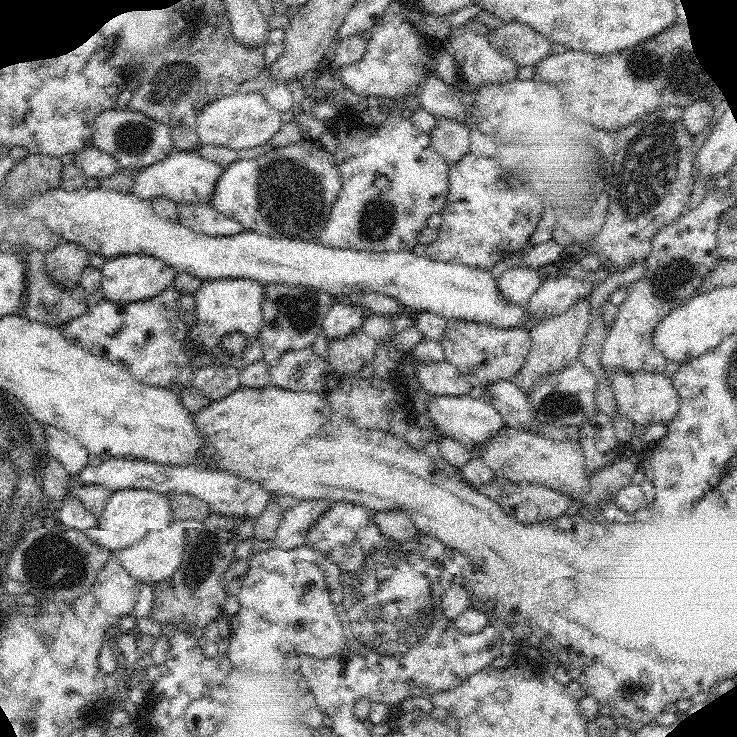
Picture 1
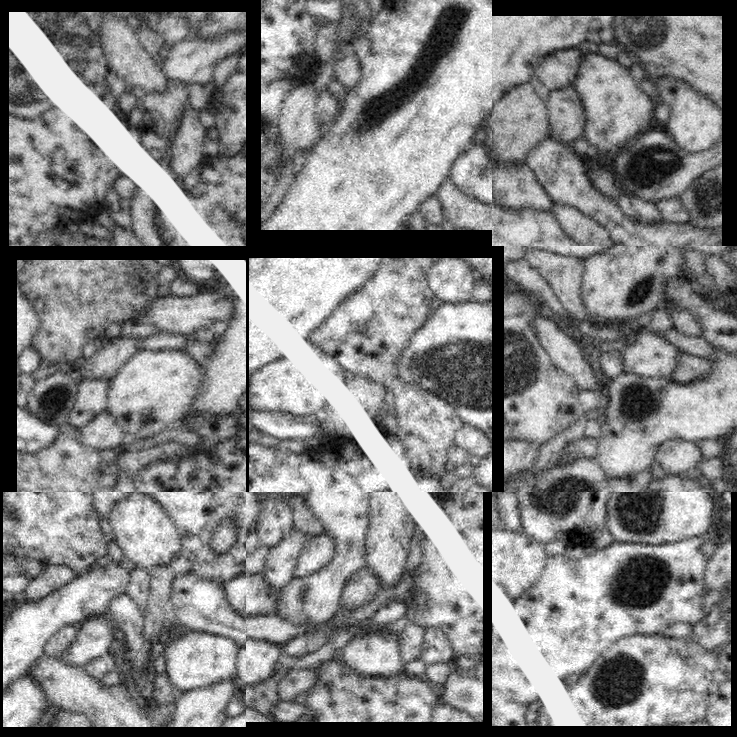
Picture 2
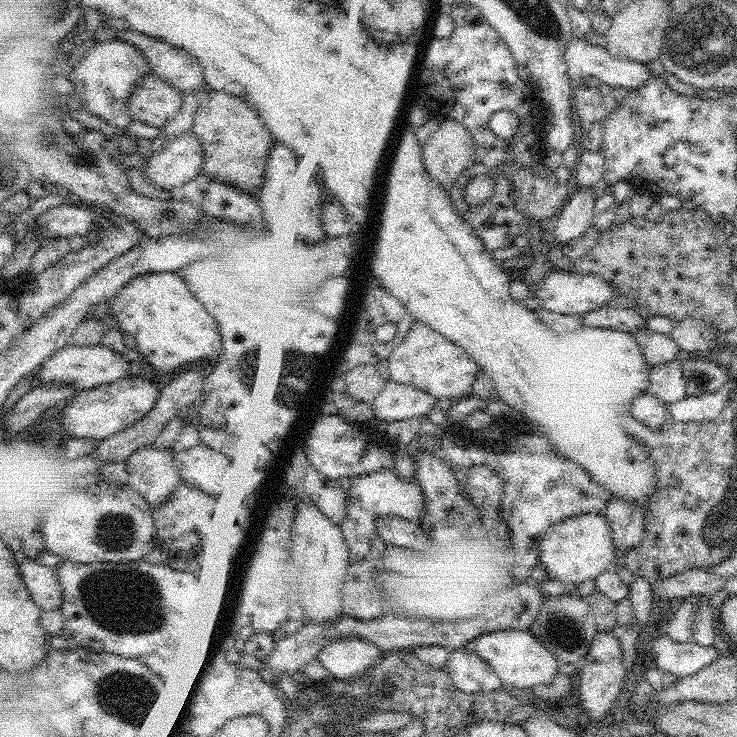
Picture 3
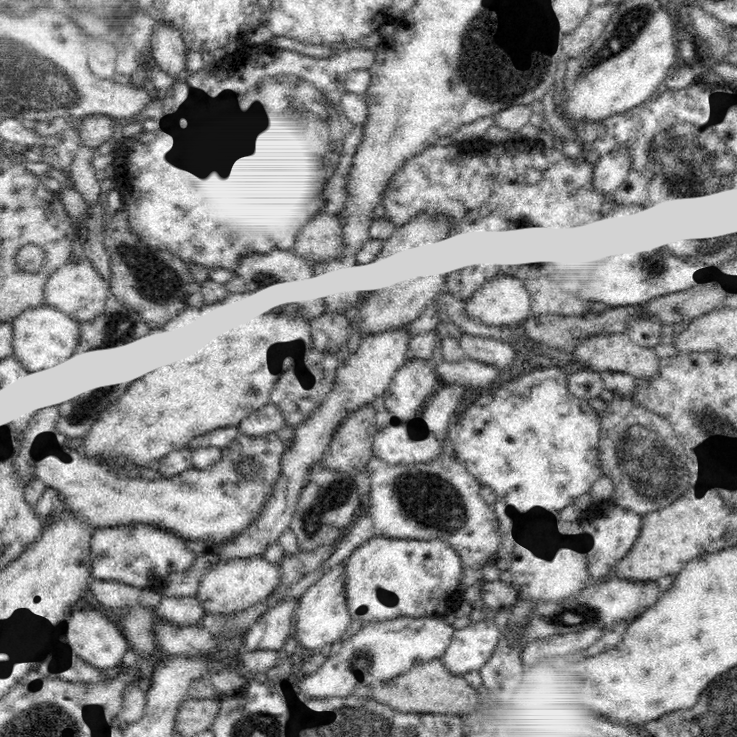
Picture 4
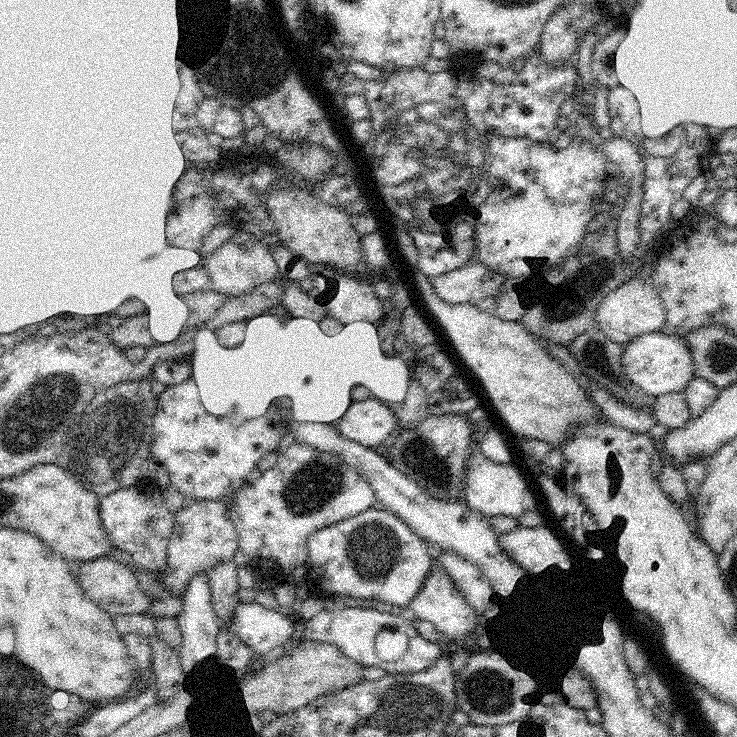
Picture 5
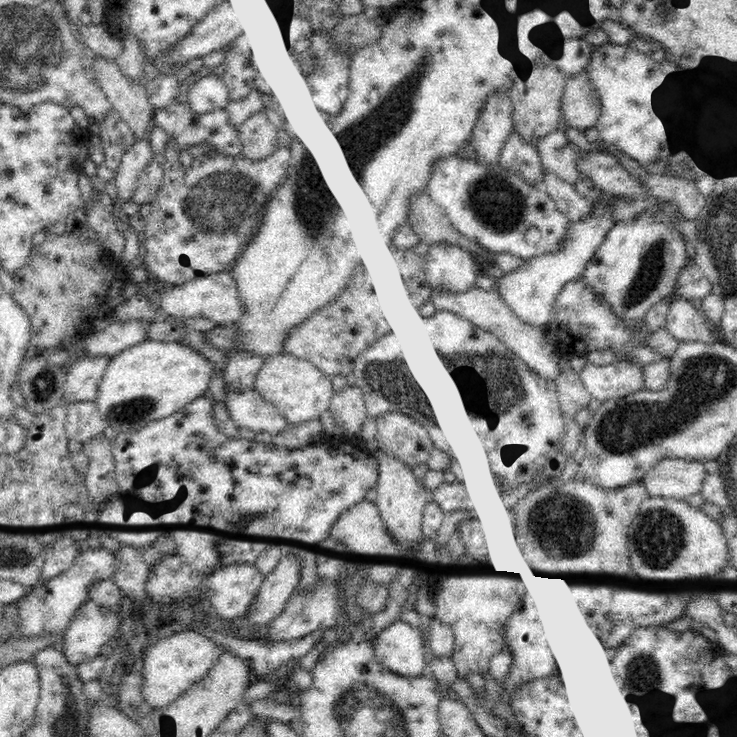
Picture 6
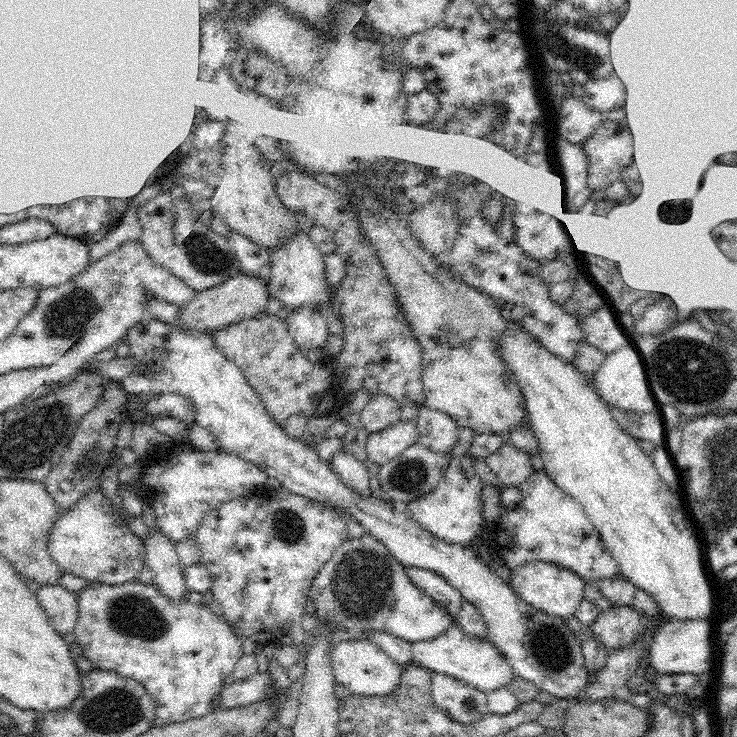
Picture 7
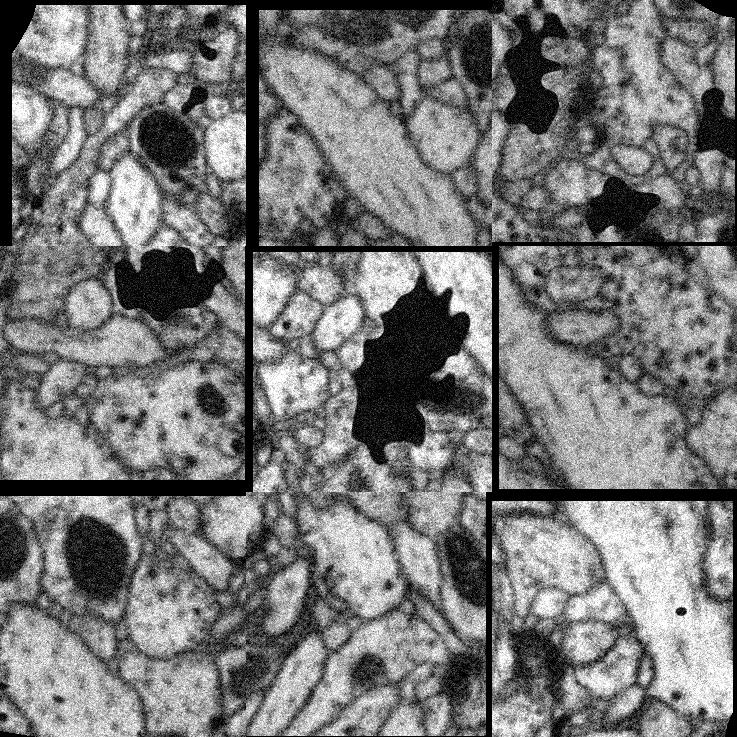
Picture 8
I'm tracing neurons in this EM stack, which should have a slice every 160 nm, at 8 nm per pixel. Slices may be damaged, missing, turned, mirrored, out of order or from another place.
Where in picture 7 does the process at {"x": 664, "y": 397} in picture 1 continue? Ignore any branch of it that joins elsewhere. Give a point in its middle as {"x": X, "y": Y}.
{"x": 156, "y": 216}

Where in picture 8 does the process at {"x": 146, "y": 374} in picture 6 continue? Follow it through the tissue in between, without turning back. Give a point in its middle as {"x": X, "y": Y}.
{"x": 446, "y": 138}

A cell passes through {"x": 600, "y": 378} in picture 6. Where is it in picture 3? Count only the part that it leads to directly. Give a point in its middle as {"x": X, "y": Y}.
{"x": 87, "y": 367}

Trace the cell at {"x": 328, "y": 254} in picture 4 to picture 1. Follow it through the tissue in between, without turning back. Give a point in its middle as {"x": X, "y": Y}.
{"x": 397, "y": 528}

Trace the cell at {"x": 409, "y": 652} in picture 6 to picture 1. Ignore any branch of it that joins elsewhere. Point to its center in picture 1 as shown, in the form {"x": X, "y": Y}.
{"x": 241, "y": 121}

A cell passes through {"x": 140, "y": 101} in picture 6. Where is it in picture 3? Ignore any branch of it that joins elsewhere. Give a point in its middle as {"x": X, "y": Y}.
{"x": 636, "y": 34}

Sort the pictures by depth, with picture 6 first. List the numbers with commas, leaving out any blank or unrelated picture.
6, 2, 3, 8, 7, 1, 5, 4

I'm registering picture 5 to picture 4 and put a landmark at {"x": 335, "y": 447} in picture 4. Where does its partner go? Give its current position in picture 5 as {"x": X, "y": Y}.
{"x": 421, "y": 421}

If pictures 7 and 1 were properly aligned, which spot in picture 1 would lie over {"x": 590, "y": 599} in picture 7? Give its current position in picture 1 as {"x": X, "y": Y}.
{"x": 84, "y": 296}

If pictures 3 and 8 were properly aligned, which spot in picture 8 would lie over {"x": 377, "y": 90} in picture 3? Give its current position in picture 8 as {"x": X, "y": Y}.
{"x": 653, "y": 441}

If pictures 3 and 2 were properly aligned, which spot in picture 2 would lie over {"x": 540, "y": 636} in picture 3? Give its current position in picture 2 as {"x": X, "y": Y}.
{"x": 195, "y": 632}

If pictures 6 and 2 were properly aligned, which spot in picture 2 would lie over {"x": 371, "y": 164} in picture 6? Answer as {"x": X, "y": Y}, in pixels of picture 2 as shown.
{"x": 388, "y": 139}

